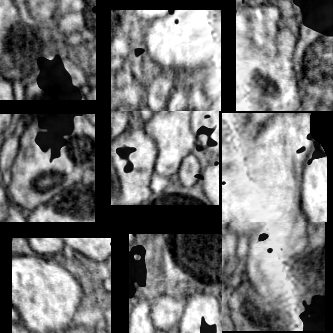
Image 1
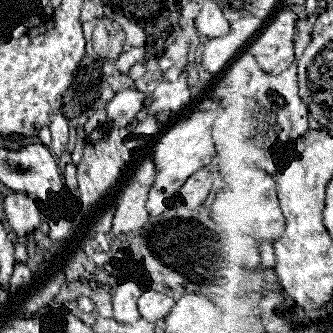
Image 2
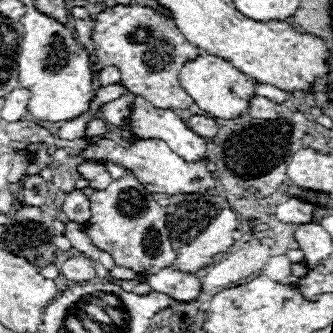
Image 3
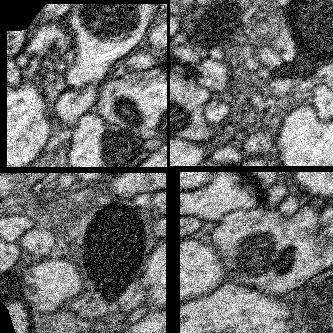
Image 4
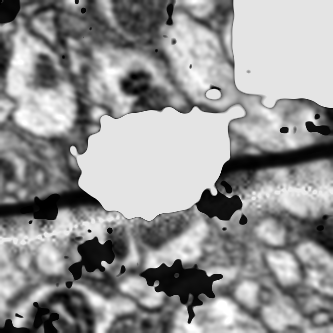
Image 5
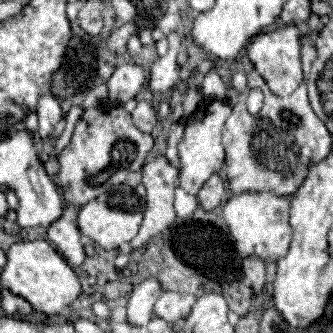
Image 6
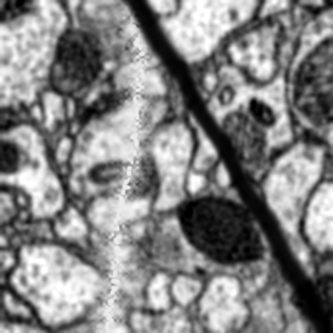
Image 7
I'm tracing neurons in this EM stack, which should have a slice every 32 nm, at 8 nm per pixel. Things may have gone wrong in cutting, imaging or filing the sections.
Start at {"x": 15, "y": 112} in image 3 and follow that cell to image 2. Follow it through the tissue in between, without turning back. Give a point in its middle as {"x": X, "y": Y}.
{"x": 211, "y": 22}

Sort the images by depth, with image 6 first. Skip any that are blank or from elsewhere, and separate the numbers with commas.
6, 2, 7, 1, 4, 5, 3

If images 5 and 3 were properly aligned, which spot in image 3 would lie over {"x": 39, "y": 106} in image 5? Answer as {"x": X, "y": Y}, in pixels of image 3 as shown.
{"x": 54, "y": 89}

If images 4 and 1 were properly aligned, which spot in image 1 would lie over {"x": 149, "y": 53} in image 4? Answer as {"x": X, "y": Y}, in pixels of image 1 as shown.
{"x": 7, "y": 136}

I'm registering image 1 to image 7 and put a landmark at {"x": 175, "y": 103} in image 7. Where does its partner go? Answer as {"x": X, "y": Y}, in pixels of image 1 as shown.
{"x": 132, "y": 118}

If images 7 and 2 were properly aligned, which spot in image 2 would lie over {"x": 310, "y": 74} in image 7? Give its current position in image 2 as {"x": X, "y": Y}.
{"x": 323, "y": 65}

